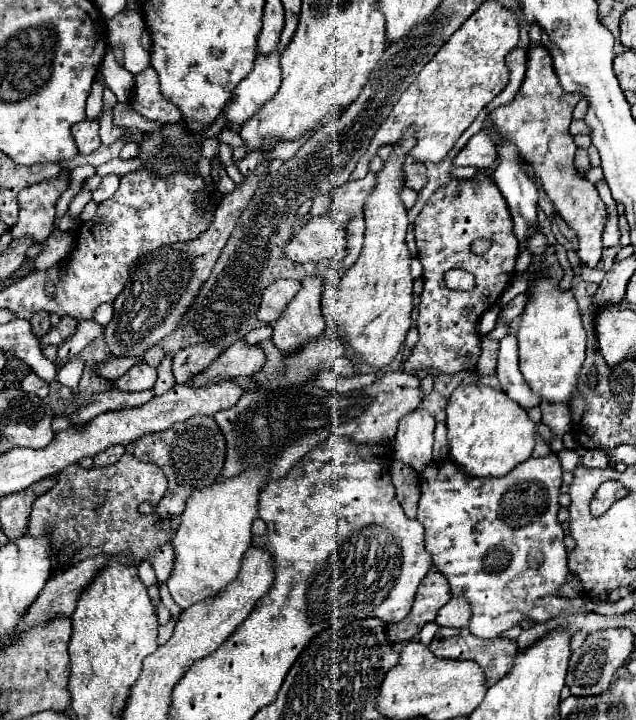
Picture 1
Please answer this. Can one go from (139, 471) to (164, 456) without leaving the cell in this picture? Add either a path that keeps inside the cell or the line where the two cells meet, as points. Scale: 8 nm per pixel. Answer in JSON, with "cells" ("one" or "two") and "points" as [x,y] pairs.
{"cells":"two","points":[[134,454],[142,461],[159,465],[164,475],[168,478],[168,487]]}

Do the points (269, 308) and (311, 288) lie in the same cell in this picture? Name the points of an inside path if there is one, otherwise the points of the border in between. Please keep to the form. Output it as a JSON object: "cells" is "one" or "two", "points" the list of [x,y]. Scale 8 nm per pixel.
{"cells":"two","points":[[272,324],[278,320],[278,317],[282,315],[282,311],[286,309],[290,301],[300,290],[301,280]]}

